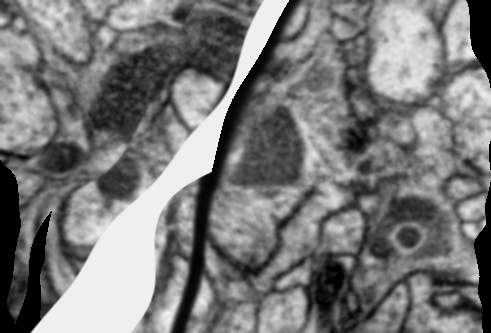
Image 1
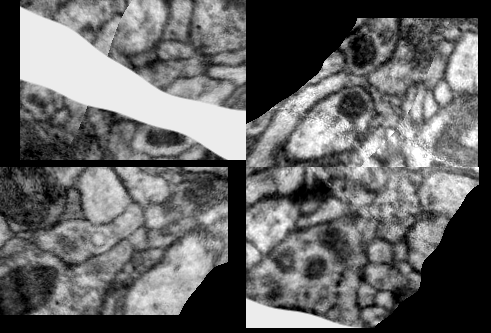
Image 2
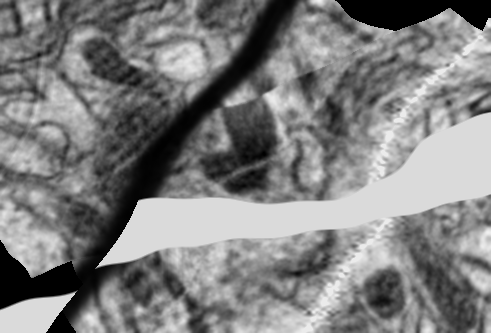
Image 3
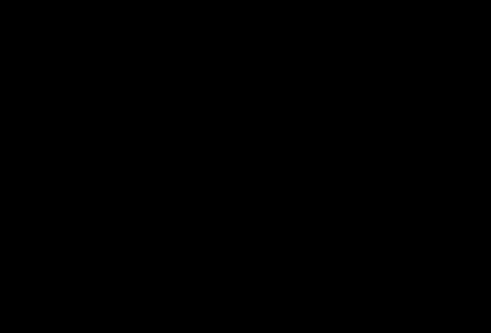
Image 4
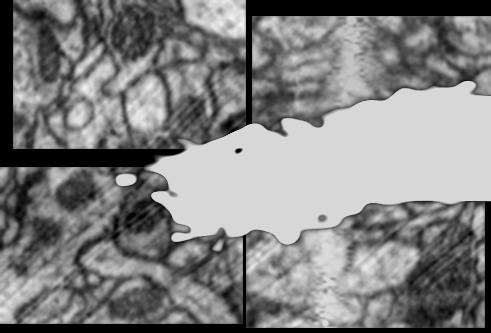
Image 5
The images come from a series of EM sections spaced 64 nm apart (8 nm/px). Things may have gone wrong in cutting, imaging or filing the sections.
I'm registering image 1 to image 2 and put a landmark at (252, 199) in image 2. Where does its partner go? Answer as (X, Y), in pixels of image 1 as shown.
(315, 229)

